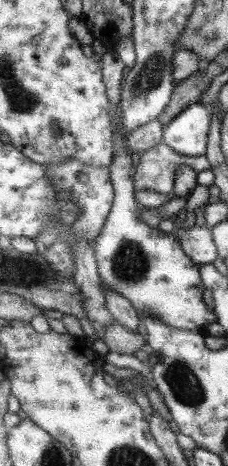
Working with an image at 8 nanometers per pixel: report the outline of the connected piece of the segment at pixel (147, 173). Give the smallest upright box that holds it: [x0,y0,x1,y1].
[133,142,211,195]

